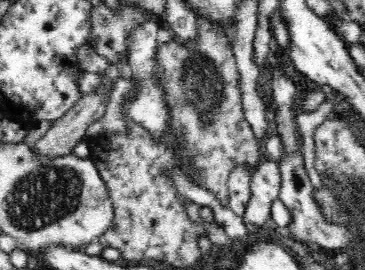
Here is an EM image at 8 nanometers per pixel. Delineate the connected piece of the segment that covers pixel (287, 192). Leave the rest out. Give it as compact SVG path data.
M273 69L273 103L276 122L276 134L280 137L280 143L282 143L282 154L278 156L278 169L280 169L280 190L277 196L284 205L290 215L290 222L287 226L290 231L290 236L294 238L291 240L291 245L295 245L296 242L305 244L306 242L316 242L320 247L332 252L341 250L341 245L344 244L344 240L348 240L348 232L340 230L340 228L334 228L328 226L328 223L324 222L324 218L321 218L320 209L316 206L316 201L312 198L312 182L308 177L308 172L304 167L304 153L302 152L302 132L300 126L298 126L298 112L296 112L296 104L299 102L299 92L296 90L296 85L292 84L292 80L287 76L280 75L280 72L276 72Z

